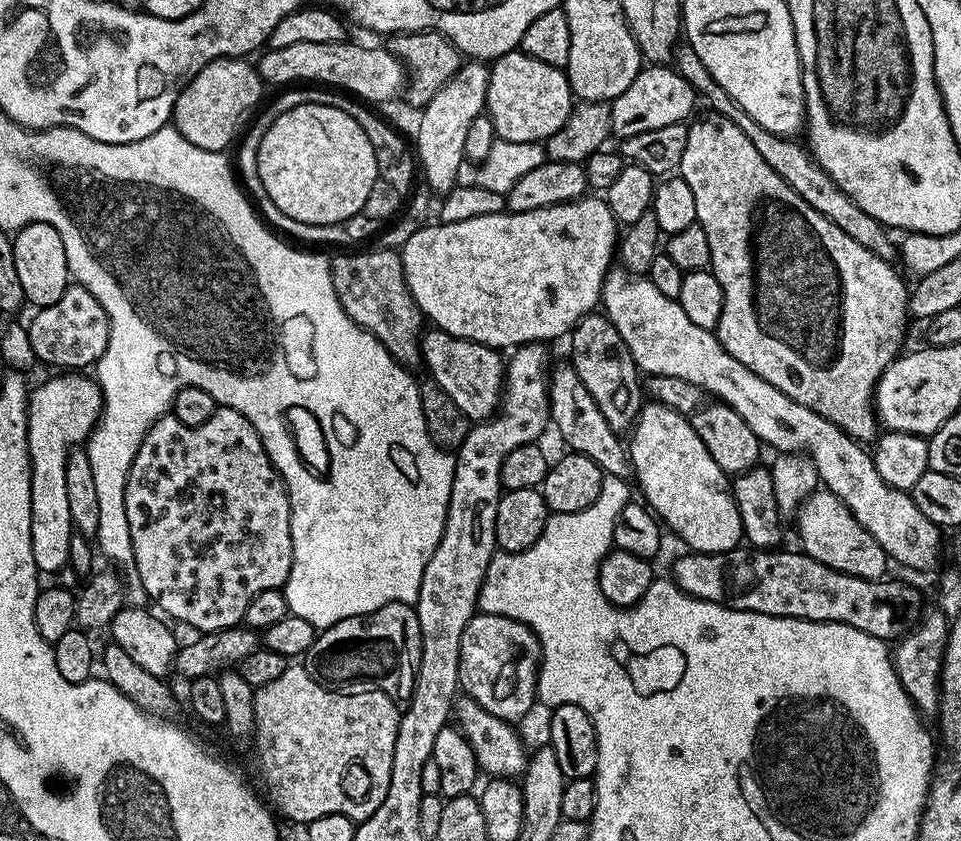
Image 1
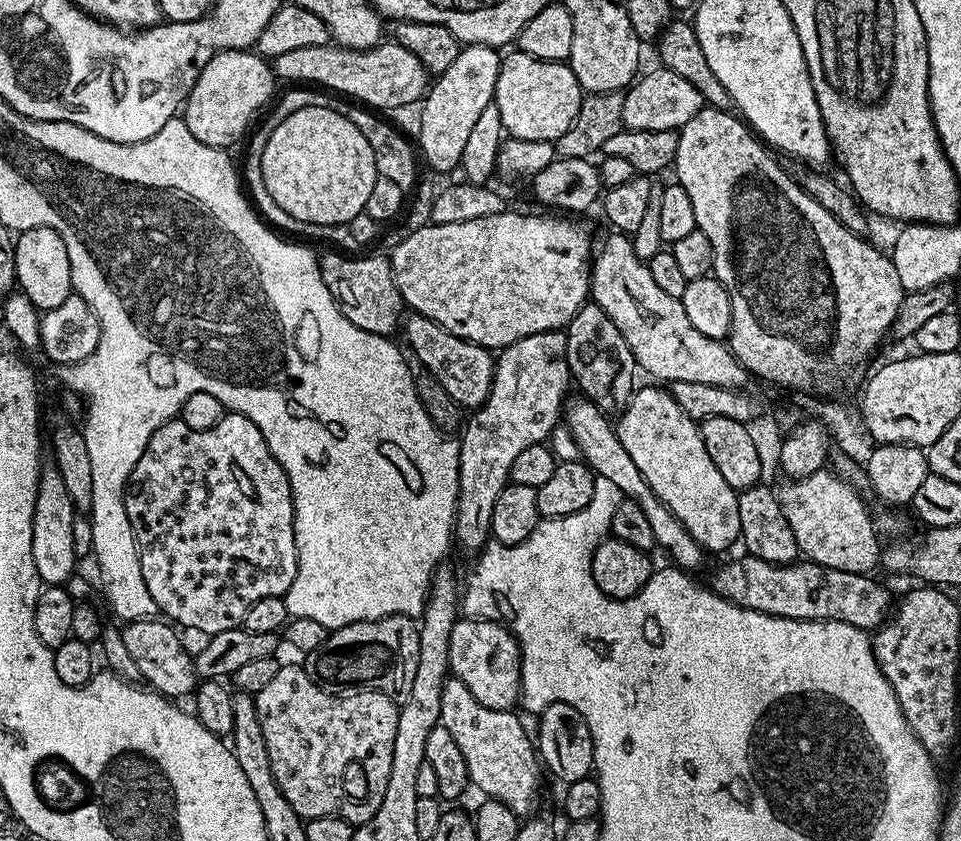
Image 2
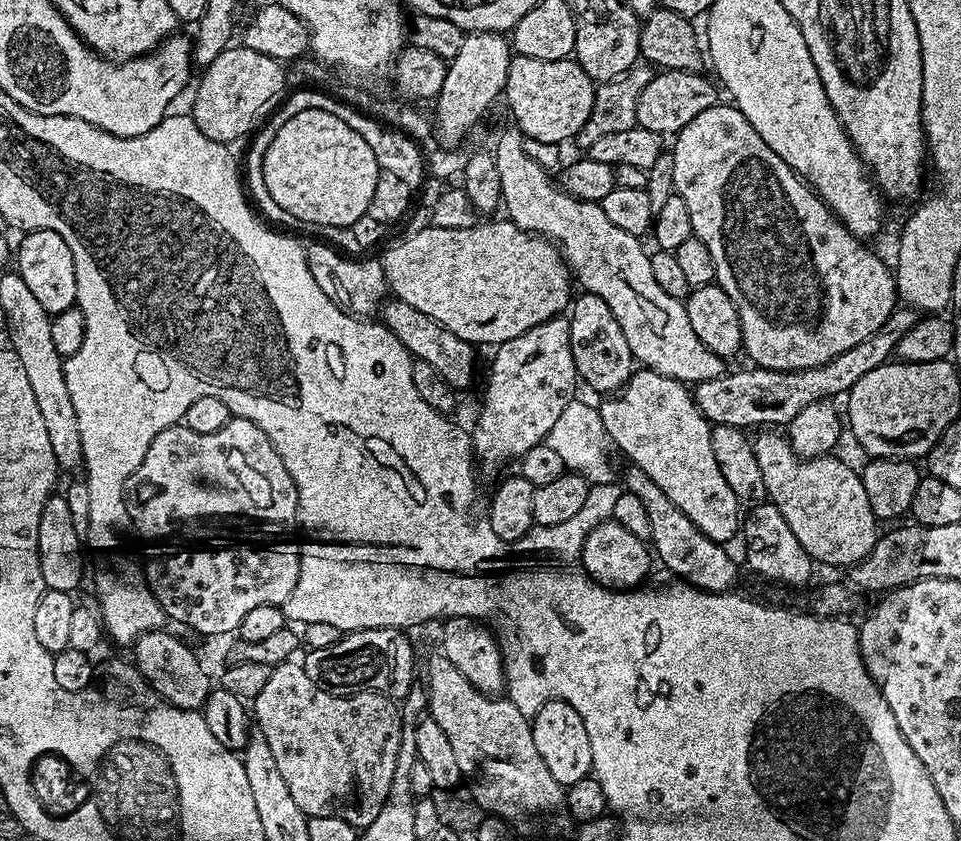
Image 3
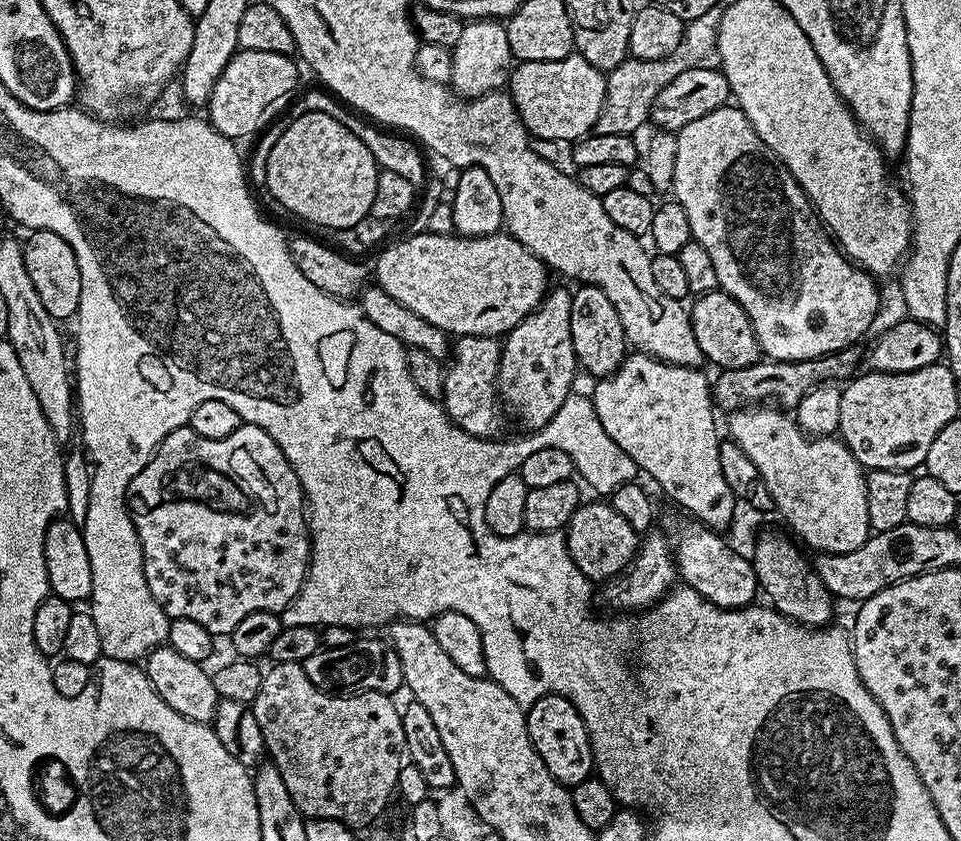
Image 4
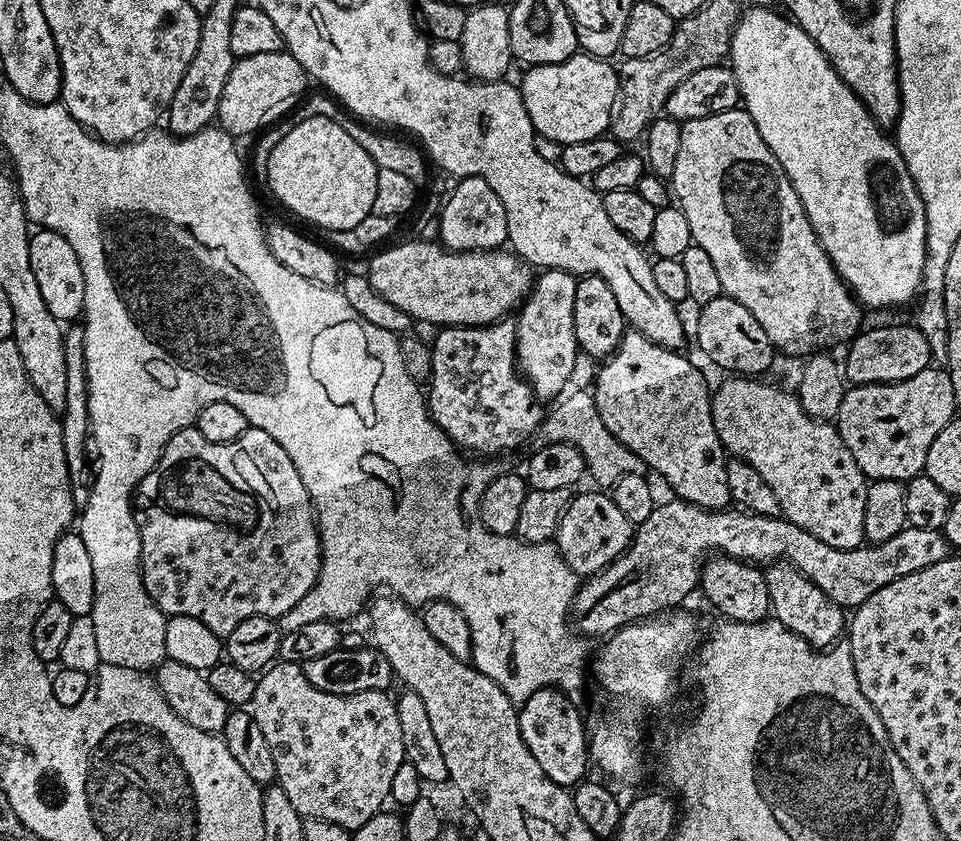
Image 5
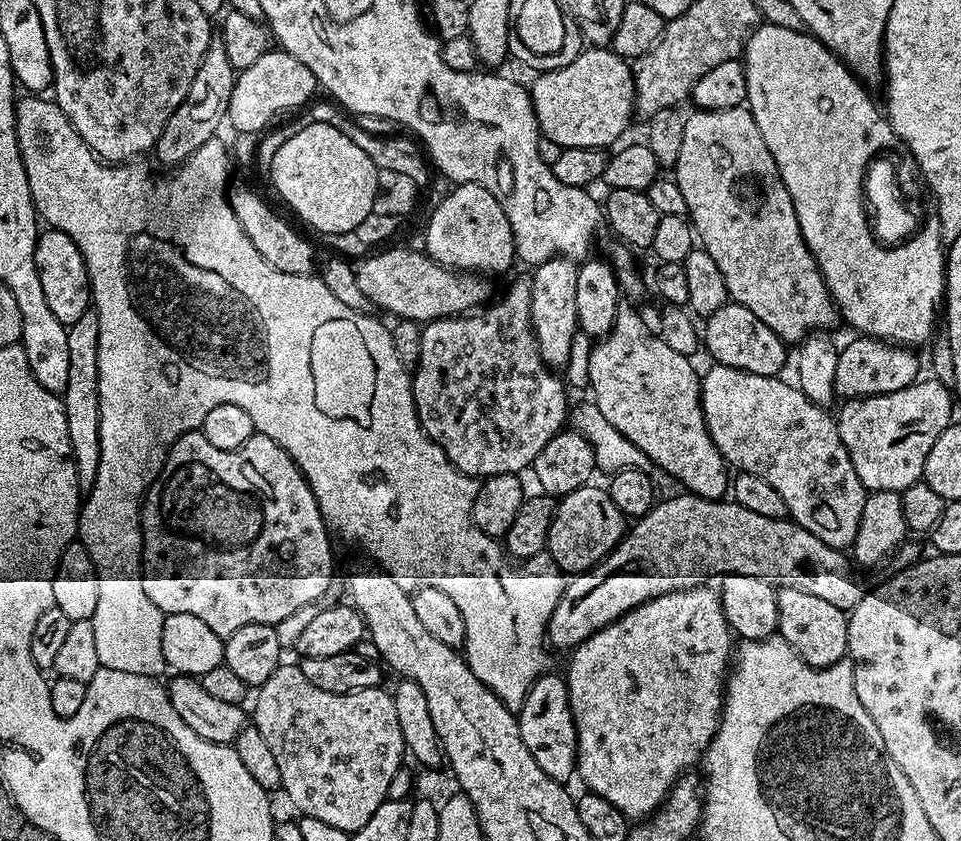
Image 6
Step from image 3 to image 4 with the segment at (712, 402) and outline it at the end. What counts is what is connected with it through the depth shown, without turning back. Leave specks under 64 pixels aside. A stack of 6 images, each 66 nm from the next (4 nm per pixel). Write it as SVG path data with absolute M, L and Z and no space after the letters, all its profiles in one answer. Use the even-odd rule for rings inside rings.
M853 346L840 352L831 352L828 356L819 356L813 360L769 360L748 365L742 369L725 368L711 385L712 399L715 407L735 409L749 402L767 402L781 410L794 410L810 390L819 384L829 382L848 382L857 375L859 364L862 364L861 349Z

